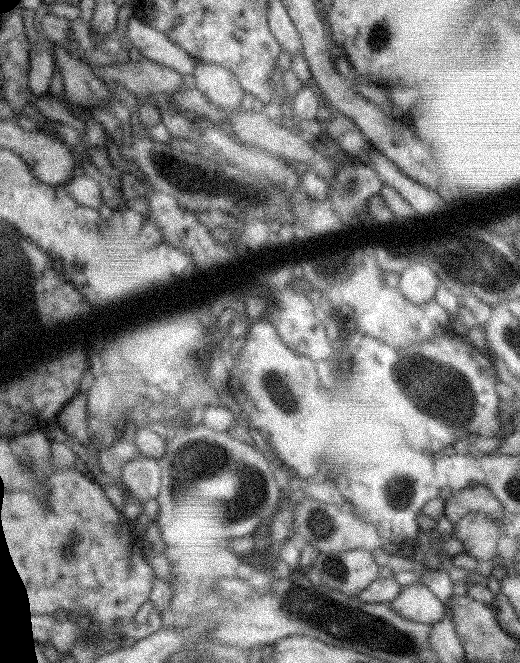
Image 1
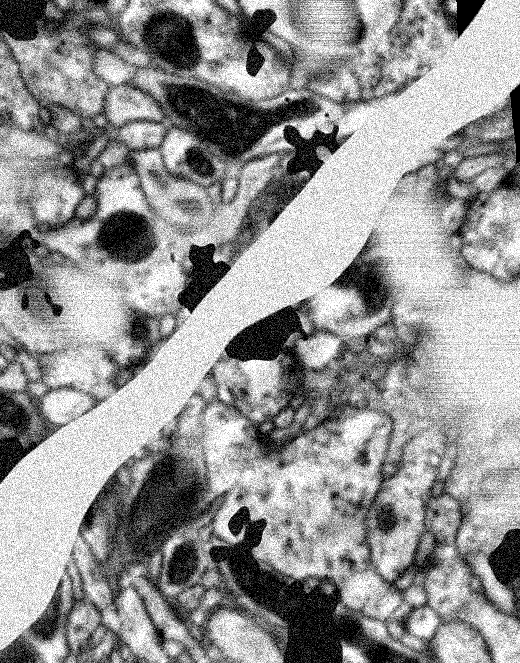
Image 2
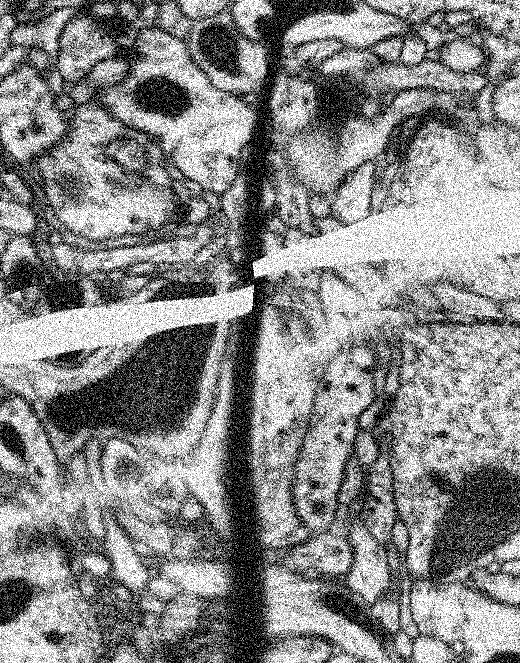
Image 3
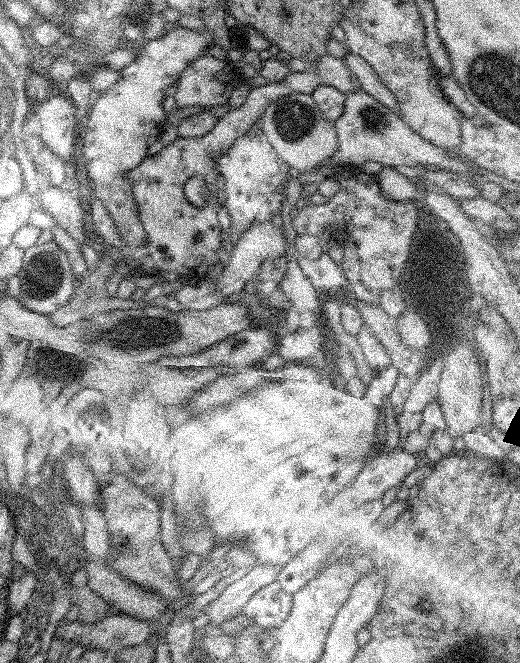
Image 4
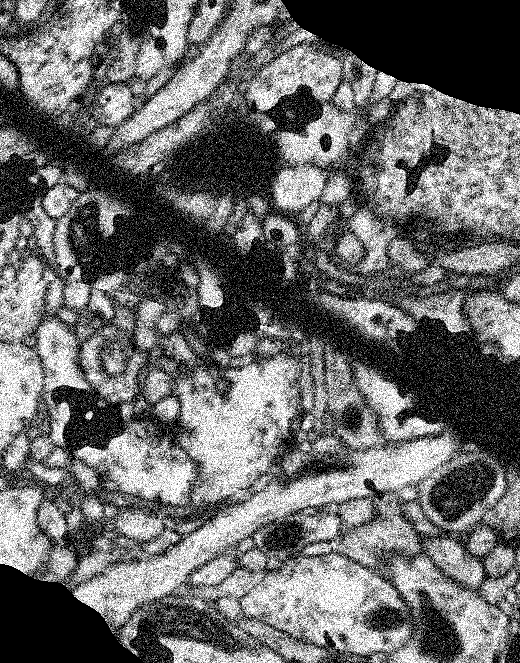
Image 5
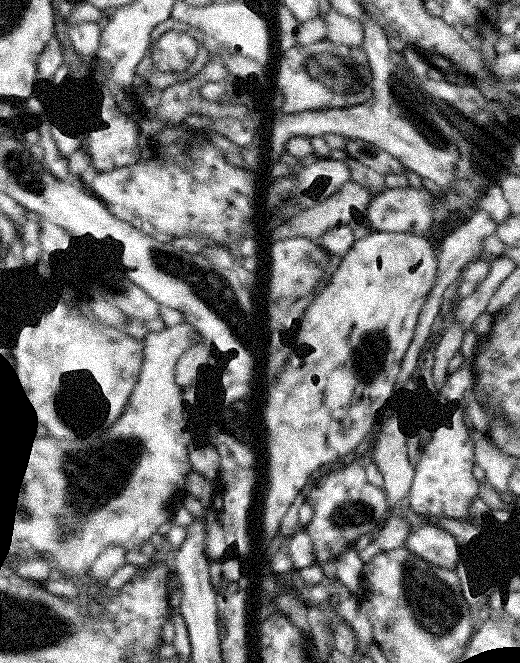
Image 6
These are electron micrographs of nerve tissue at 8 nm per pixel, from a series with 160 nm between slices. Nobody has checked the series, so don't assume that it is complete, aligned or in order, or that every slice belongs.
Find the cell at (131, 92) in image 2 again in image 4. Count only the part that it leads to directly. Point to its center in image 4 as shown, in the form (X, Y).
(335, 74)

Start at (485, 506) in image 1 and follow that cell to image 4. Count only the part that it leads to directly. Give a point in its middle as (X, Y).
(209, 82)

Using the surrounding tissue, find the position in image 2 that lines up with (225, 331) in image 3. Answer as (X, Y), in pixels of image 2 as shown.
(209, 464)

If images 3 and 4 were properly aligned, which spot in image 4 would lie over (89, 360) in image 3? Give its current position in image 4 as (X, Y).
(48, 317)

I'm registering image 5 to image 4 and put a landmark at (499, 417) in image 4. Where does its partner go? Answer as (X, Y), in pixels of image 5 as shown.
(330, 82)

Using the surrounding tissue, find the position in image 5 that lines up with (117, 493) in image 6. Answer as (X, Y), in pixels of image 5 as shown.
(462, 640)

